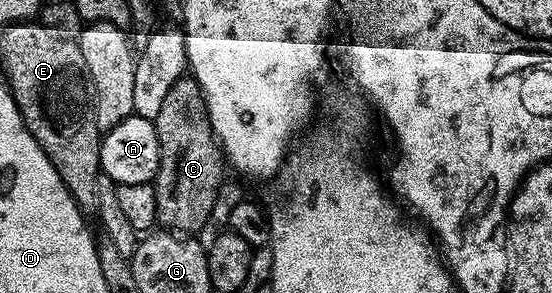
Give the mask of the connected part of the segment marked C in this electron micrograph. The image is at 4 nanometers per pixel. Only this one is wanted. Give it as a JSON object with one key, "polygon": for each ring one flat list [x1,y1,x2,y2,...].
{"polygon":[[182,77,172,85,154,124,159,142,159,168,153,180,158,222,176,233,199,233,195,231,201,230,215,215,215,205,224,186,225,156,211,131,203,91,194,77]]}

